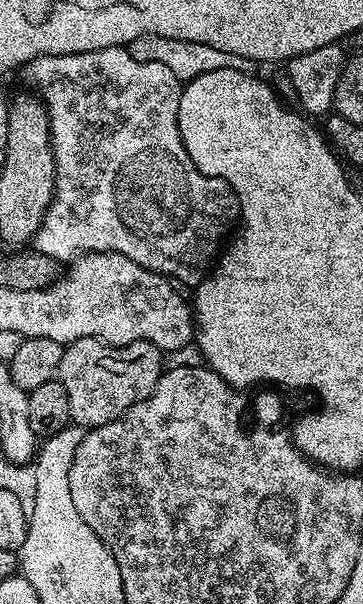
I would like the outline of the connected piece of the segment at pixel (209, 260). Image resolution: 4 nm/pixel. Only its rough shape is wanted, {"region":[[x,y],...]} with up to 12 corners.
{"region":[[125,47],[32,59],[53,200],[35,250],[196,289],[238,222],[181,80]]}

